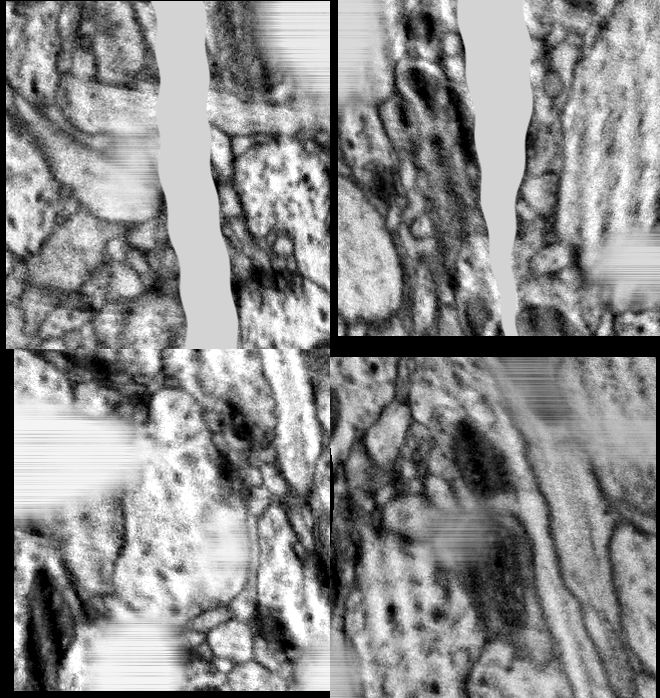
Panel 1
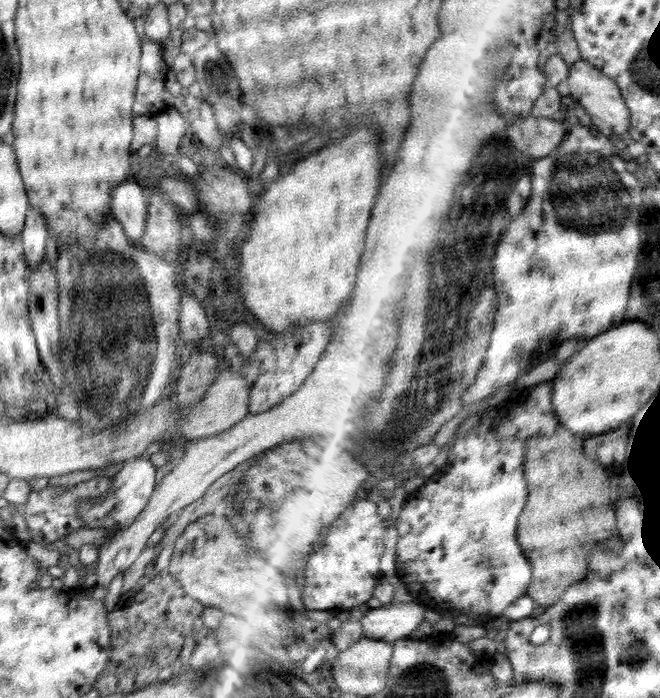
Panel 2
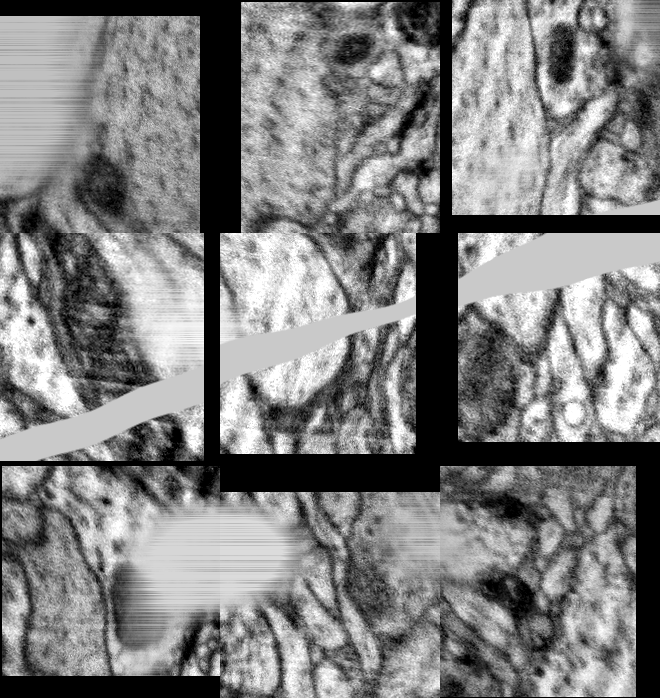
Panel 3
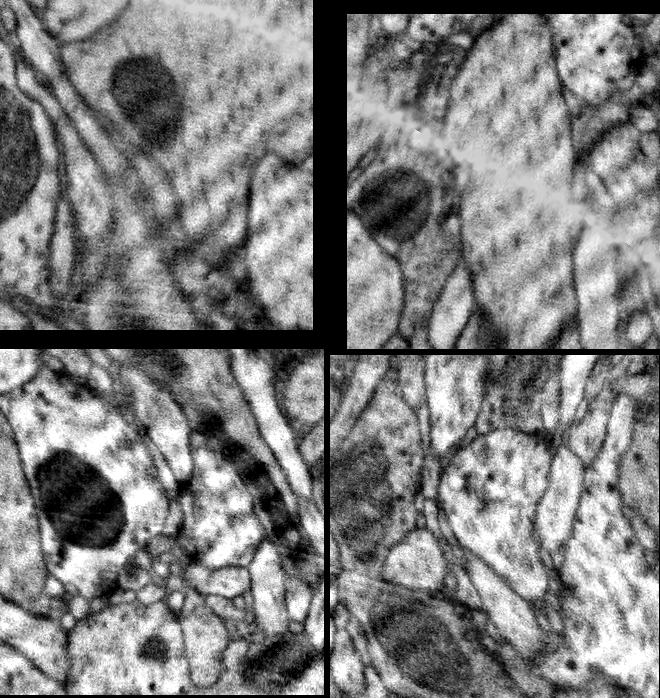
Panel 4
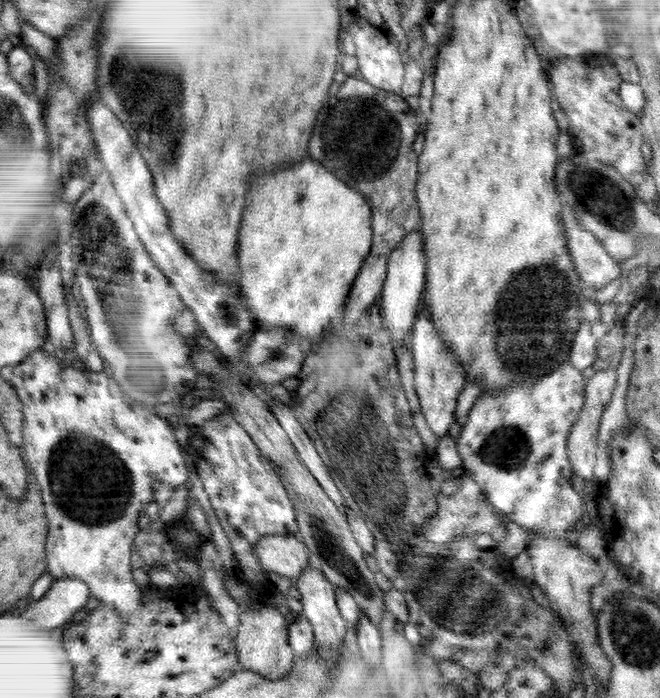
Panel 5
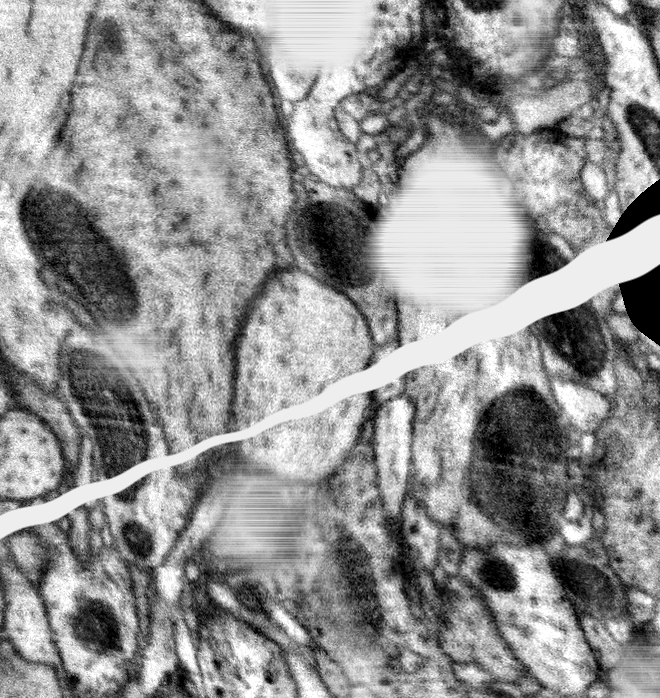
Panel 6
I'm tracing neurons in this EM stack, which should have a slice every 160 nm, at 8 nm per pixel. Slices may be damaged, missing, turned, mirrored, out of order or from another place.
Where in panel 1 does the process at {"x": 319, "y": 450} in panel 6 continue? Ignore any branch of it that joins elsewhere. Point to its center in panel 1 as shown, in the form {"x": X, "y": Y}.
{"x": 347, "y": 249}

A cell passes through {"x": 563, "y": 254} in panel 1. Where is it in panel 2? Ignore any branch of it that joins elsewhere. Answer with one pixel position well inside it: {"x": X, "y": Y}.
{"x": 129, "y": 203}

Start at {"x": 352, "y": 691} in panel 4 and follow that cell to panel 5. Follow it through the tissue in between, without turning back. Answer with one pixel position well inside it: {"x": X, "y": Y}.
{"x": 398, "y": 655}

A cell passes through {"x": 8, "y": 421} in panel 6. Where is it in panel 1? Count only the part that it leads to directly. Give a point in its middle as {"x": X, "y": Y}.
{"x": 18, "y": 390}

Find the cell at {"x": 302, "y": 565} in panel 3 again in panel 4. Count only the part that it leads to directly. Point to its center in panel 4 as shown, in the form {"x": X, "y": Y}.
{"x": 373, "y": 359}

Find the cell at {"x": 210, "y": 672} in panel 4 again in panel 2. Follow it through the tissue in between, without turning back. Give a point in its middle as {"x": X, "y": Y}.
{"x": 360, "y": 670}

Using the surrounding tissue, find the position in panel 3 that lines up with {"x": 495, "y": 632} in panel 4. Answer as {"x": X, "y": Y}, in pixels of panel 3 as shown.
{"x": 515, "y": 688}

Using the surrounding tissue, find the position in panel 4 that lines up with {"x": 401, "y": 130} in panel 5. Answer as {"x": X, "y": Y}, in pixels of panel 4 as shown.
{"x": 438, "y": 194}

